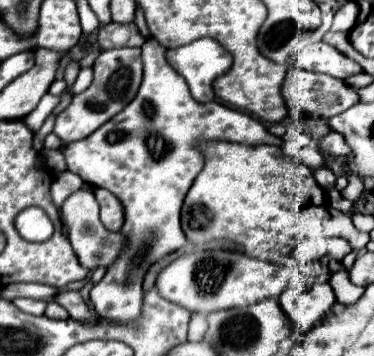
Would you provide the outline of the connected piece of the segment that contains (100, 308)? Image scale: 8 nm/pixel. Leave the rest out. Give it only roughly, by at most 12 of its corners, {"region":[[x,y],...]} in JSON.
{"region":[[154,38],[132,104],[64,148],[124,204],[96,314],[140,316],[150,264],[186,246],[196,140],[282,146],[254,116],[198,104]]}

